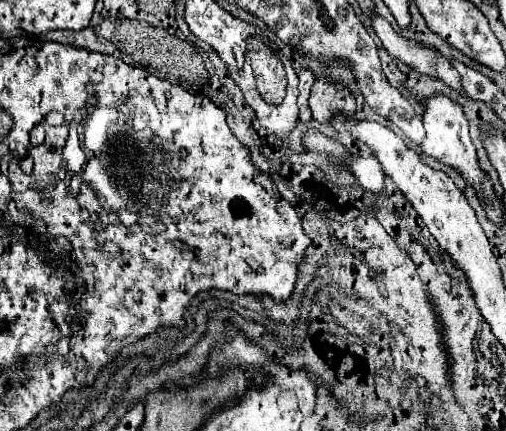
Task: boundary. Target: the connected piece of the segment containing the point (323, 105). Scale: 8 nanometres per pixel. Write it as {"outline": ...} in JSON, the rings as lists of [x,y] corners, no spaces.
{"outline":[[[315,78],[309,106],[313,112],[313,118],[319,122],[327,122],[333,112],[355,112],[355,96],[347,86],[341,86],[339,82],[333,82],[329,78]]]}

